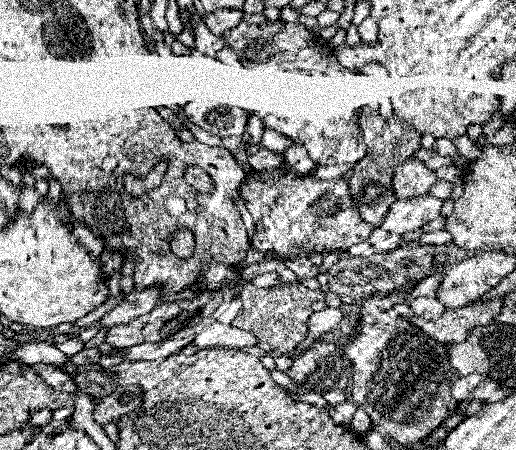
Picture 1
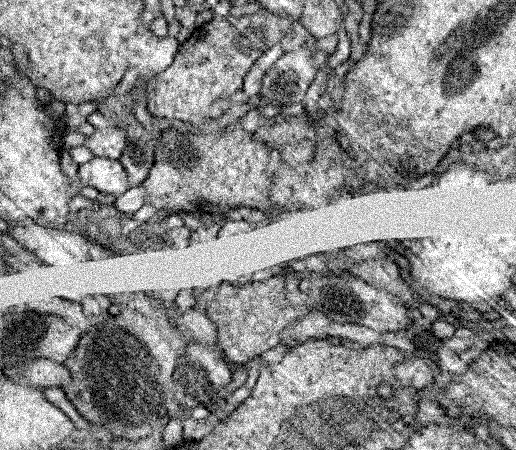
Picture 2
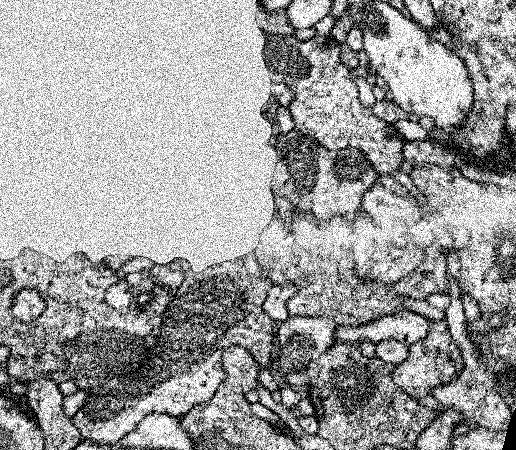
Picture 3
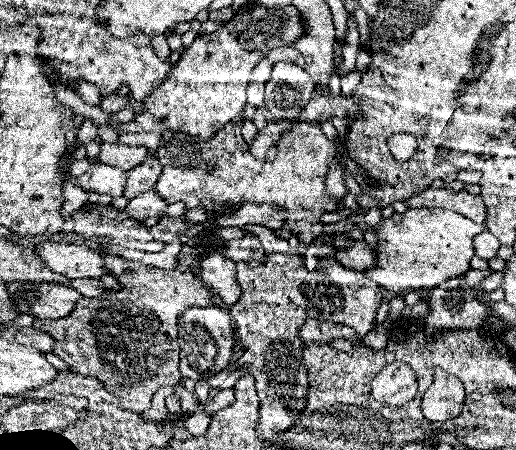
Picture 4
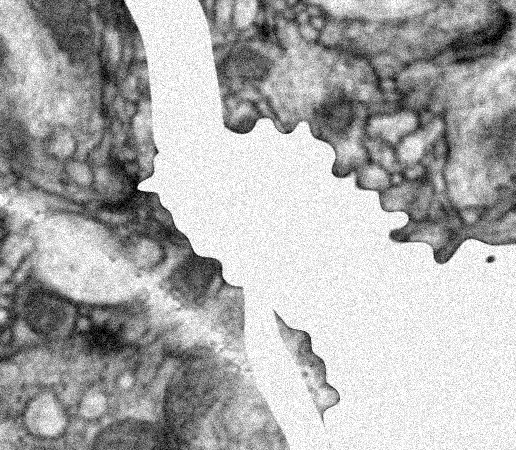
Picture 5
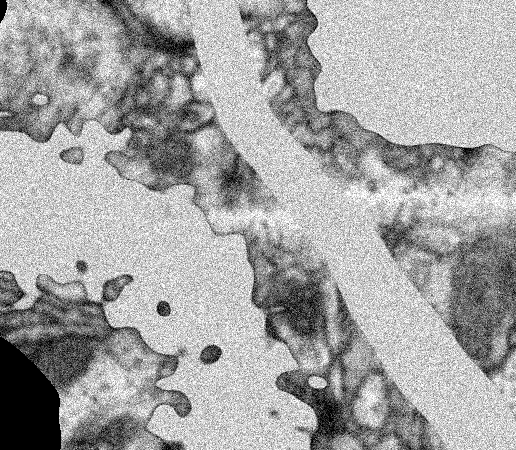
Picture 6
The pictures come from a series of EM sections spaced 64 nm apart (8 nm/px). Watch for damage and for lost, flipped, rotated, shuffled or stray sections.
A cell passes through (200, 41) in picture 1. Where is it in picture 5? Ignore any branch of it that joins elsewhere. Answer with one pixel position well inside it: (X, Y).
(248, 94)

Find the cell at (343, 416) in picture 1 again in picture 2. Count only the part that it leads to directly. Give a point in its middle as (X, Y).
(194, 431)

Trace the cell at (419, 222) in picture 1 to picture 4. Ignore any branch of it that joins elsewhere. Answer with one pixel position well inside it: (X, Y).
(102, 179)

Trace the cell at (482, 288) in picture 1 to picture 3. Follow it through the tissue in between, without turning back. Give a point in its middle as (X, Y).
(408, 327)

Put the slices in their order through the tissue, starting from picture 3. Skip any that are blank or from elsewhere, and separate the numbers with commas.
3, 5, 4, 6, 2, 1

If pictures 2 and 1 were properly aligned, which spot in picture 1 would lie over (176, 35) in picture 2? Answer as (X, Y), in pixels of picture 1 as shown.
(338, 40)

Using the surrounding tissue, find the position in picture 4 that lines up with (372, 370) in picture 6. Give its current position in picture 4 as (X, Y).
(369, 385)

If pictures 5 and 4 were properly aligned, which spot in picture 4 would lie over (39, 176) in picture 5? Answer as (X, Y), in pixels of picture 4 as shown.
(424, 177)

